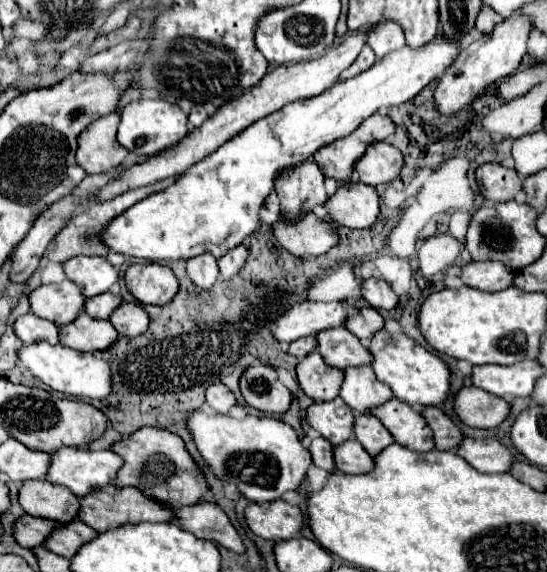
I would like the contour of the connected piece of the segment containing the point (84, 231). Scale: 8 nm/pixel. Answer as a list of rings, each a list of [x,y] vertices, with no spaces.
[[[172,176],[172,178],[166,178],[166,180],[160,180],[160,182],[154,182],[154,184],[148,184],[148,186],[142,186],[142,188],[134,188],[130,192],[124,192],[122,196],[116,196],[114,200],[104,200],[104,202],[98,202],[98,204],[90,204],[86,210],[82,210],[80,214],[72,216],[70,222],[62,228],[62,232],[56,236],[56,248],[52,252],[48,252],[48,258],[54,260],[54,262],[66,262],[74,256],[106,256],[110,250],[106,248],[106,244],[102,244],[100,240],[100,246],[98,246],[98,238],[102,236],[106,224],[110,224],[110,220],[114,220],[114,216],[120,216],[124,210],[128,210],[132,204],[144,200],[146,196],[158,192],[158,190],[164,190],[168,186],[172,186],[174,182],[178,180],[178,176]]]

